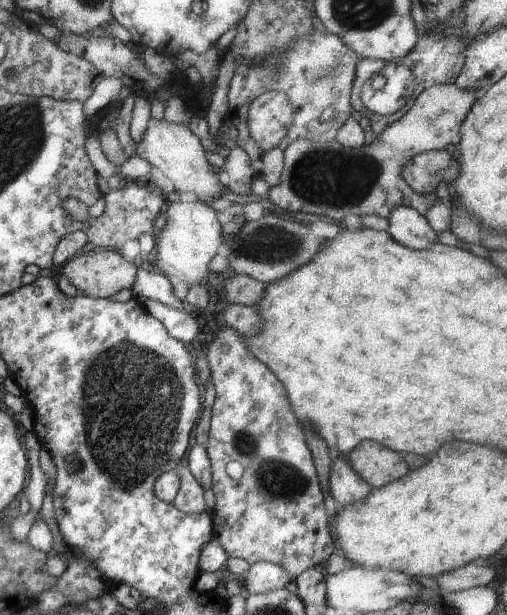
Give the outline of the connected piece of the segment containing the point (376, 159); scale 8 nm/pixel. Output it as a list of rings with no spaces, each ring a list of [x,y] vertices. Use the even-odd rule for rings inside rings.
[[[436,84],[421,92],[400,113],[399,118],[384,126],[371,143],[358,148],[342,146],[335,139],[315,142],[296,139],[282,152],[282,169],[276,186],[268,188],[264,203],[270,208],[289,212],[320,215],[342,221],[347,215],[373,214],[388,219],[396,206],[427,213],[426,196],[411,191],[403,180],[403,166],[426,150],[444,149],[459,142],[459,129],[475,105],[479,93],[456,84]]]

